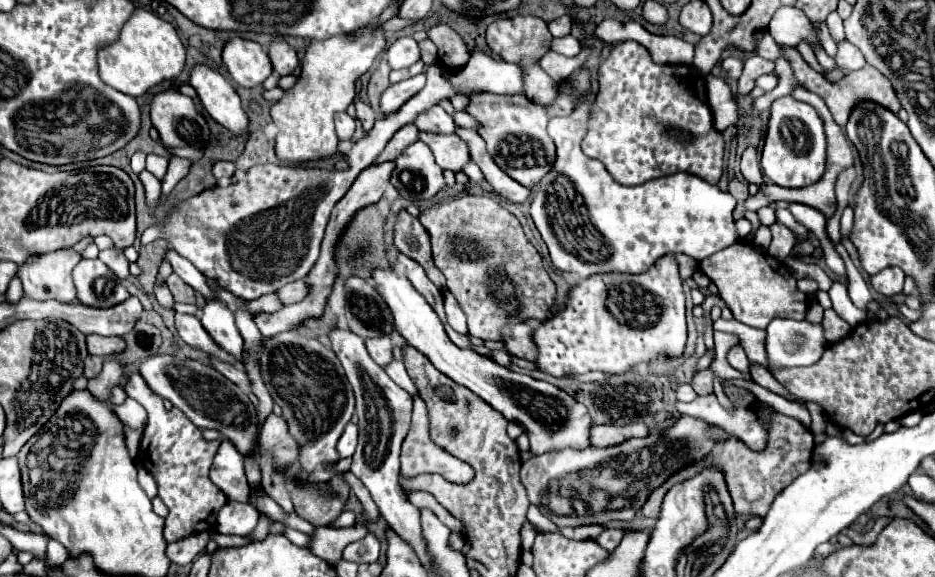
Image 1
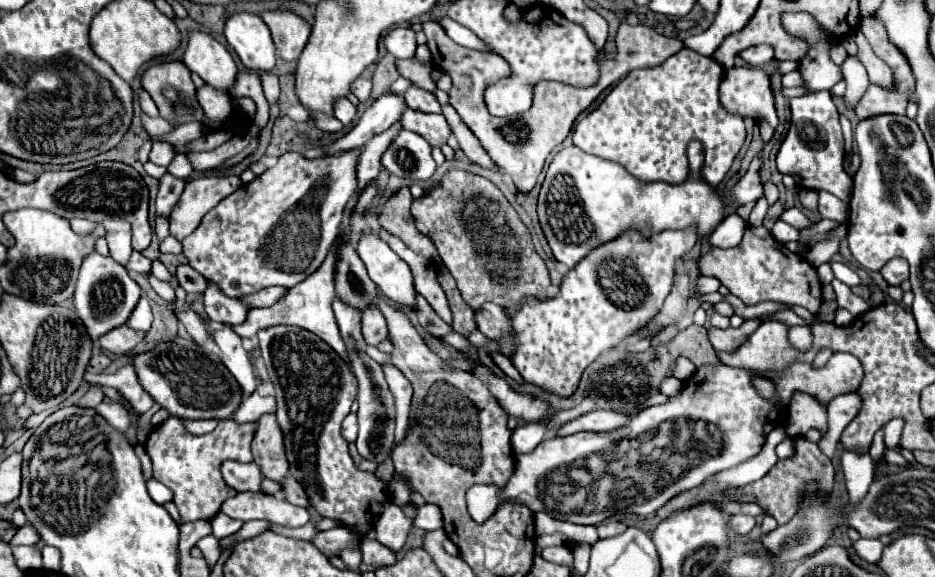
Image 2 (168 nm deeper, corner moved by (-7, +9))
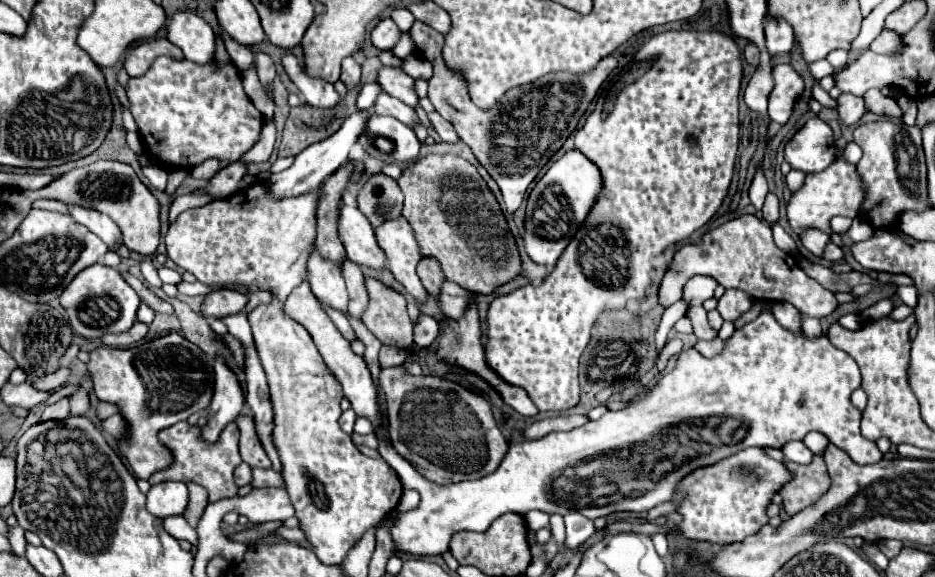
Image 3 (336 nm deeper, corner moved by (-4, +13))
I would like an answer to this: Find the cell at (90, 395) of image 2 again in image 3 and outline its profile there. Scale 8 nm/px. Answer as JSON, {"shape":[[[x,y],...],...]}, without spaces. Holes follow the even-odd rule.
{"shape":[[[67,395],[67,397],[59,399],[55,405],[45,407],[45,411],[43,411],[43,415],[41,415],[39,421],[49,421],[49,419],[63,421],[63,419],[69,417],[69,413],[71,413],[71,409],[69,409],[69,395]]]}

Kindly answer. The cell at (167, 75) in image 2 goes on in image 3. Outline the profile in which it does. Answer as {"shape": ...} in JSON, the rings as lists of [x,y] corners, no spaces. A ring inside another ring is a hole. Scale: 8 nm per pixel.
{"shape":[[[155,39],[155,41],[145,41],[141,45],[137,45],[135,49],[129,51],[127,59],[125,59],[125,71],[131,77],[141,77],[149,71],[149,65],[153,65],[153,61],[161,55],[173,57],[173,59],[183,59],[181,49],[177,49],[173,43],[169,43],[167,39]]]}

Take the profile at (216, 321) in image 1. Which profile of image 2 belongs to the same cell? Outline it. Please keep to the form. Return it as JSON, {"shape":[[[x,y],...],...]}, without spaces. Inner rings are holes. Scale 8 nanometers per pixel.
{"shape":[[[222,325],[214,331],[214,341],[220,347],[220,355],[222,355],[222,363],[228,367],[228,371],[236,377],[242,395],[252,395],[258,381],[254,375],[254,367],[250,363],[248,351],[242,345],[242,339],[232,331],[230,325]]]}

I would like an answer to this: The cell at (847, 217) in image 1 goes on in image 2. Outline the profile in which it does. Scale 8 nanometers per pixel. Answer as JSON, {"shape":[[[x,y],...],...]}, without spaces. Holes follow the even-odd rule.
{"shape":[[[816,91],[806,97],[790,99],[790,109],[792,109],[792,123],[790,123],[792,127],[776,157],[780,173],[798,177],[794,181],[804,189],[826,190],[848,202],[850,200],[848,196],[852,193],[853,177],[850,177],[842,167],[844,137],[830,91]]]}

